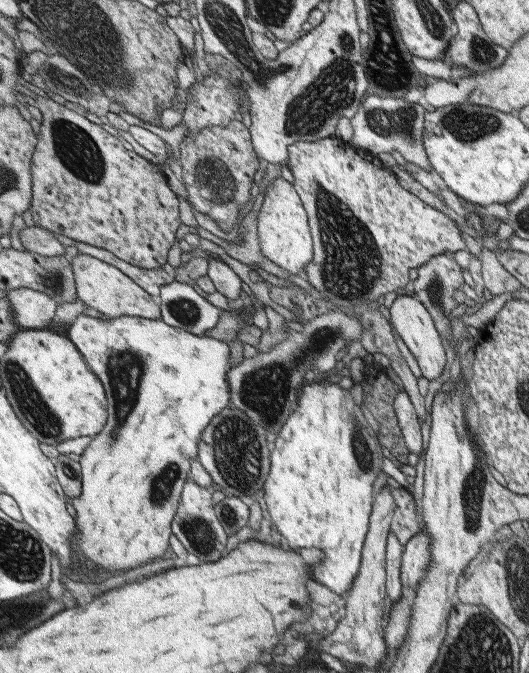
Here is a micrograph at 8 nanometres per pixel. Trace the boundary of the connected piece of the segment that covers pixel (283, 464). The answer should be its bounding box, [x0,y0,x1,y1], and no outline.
[268,382,372,595]

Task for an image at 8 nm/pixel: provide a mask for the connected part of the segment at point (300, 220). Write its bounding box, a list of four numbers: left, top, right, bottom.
[258,177,315,275]

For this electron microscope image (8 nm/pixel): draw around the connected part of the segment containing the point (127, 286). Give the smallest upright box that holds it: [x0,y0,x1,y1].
[73,254,162,320]

